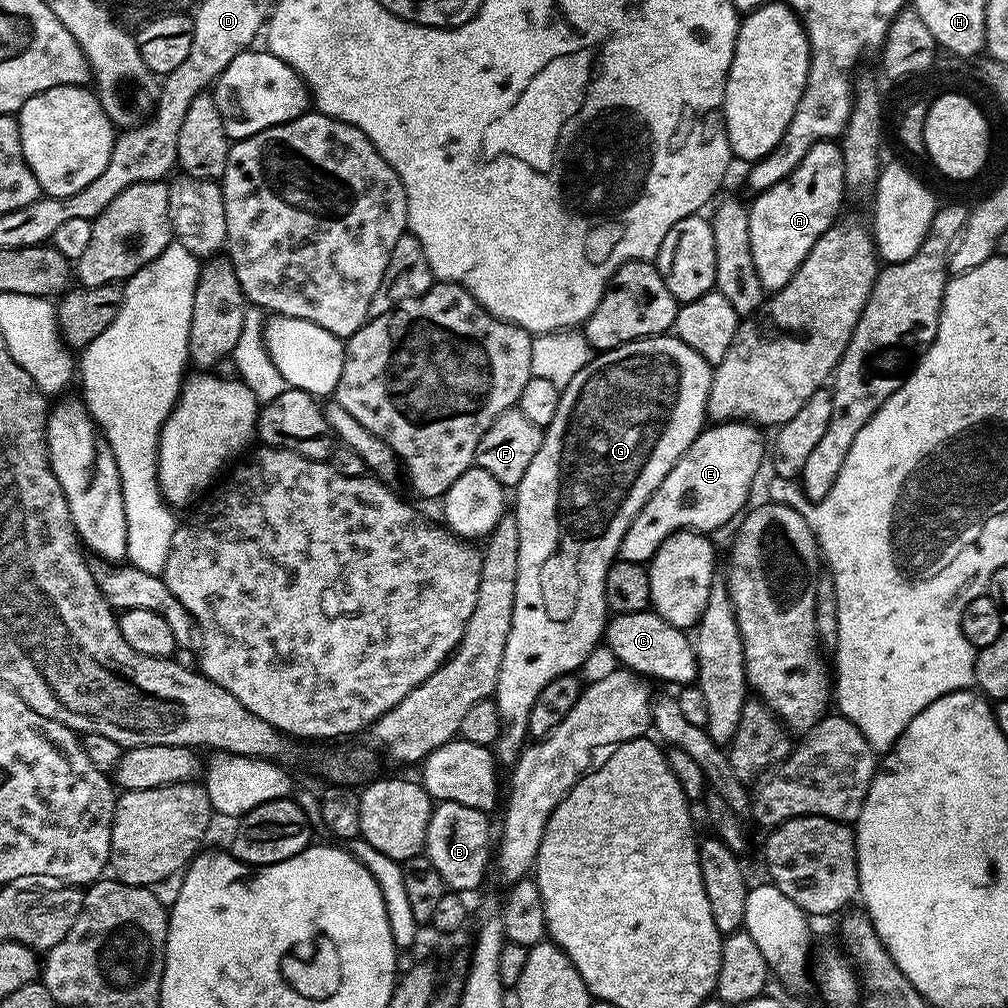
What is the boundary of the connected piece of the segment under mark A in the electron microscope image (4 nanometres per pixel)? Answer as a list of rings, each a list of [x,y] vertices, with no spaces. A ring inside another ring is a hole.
[[[823,140],[814,146],[810,146],[810,154],[798,162],[798,166],[782,182],[770,186],[766,191],[759,193],[755,197],[756,201],[748,208],[748,221],[750,222],[750,254],[754,256],[754,266],[758,272],[758,278],[762,282],[765,293],[776,292],[802,266],[806,254],[822,238],[822,234],[836,223],[841,215],[840,203],[846,197],[844,187],[844,167],[842,166],[842,154],[840,145],[836,140]]]

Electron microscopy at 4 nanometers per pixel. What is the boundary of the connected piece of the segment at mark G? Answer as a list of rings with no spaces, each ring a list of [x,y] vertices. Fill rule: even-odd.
[[[675,334],[647,336],[612,348],[609,352],[593,355],[588,364],[582,366],[582,370],[578,370],[578,374],[574,374],[574,378],[571,378],[569,384],[561,391],[558,410],[554,413],[554,422],[550,422],[547,428],[543,429],[542,446],[538,446],[538,454],[534,454],[526,474],[522,474],[522,482],[514,489],[516,495],[514,515],[518,522],[518,582],[514,590],[514,618],[510,622],[510,638],[506,638],[506,654],[502,654],[502,670],[498,670],[498,686],[494,693],[496,709],[500,715],[500,736],[494,745],[494,755],[501,765],[515,764],[525,747],[530,710],[534,702],[538,702],[538,694],[542,694],[542,690],[545,686],[550,686],[554,678],[580,670],[576,668],[583,666],[584,659],[595,650],[599,640],[601,643],[606,632],[606,617],[609,615],[604,601],[608,568],[612,561],[617,559],[620,543],[630,522],[634,522],[634,518],[640,513],[642,506],[646,506],[654,490],[658,490],[662,478],[670,474],[678,458],[682,458],[690,442],[694,442],[696,435],[705,427],[712,370],[713,365],[707,364],[700,354],[690,350],[690,346],[686,346],[686,342],[682,342]]]

